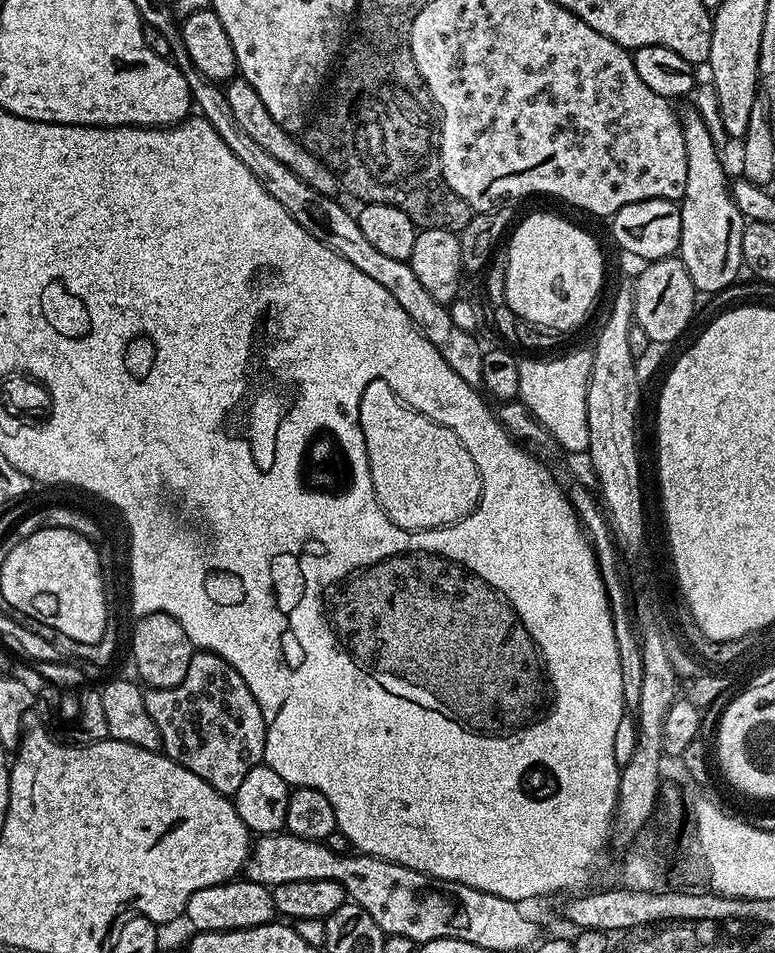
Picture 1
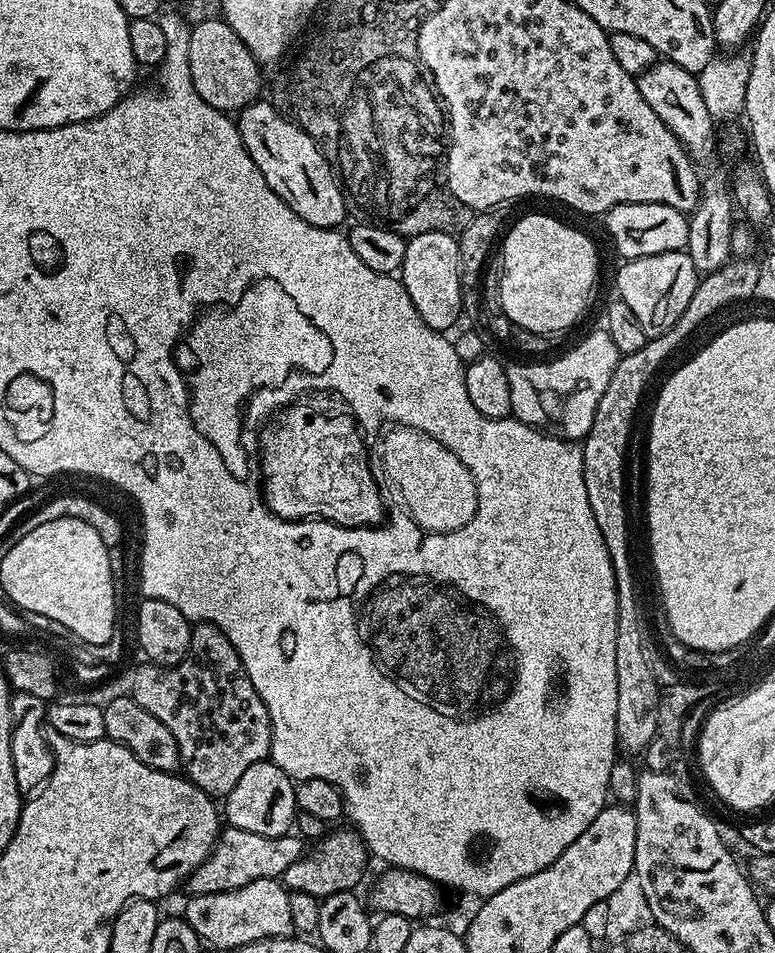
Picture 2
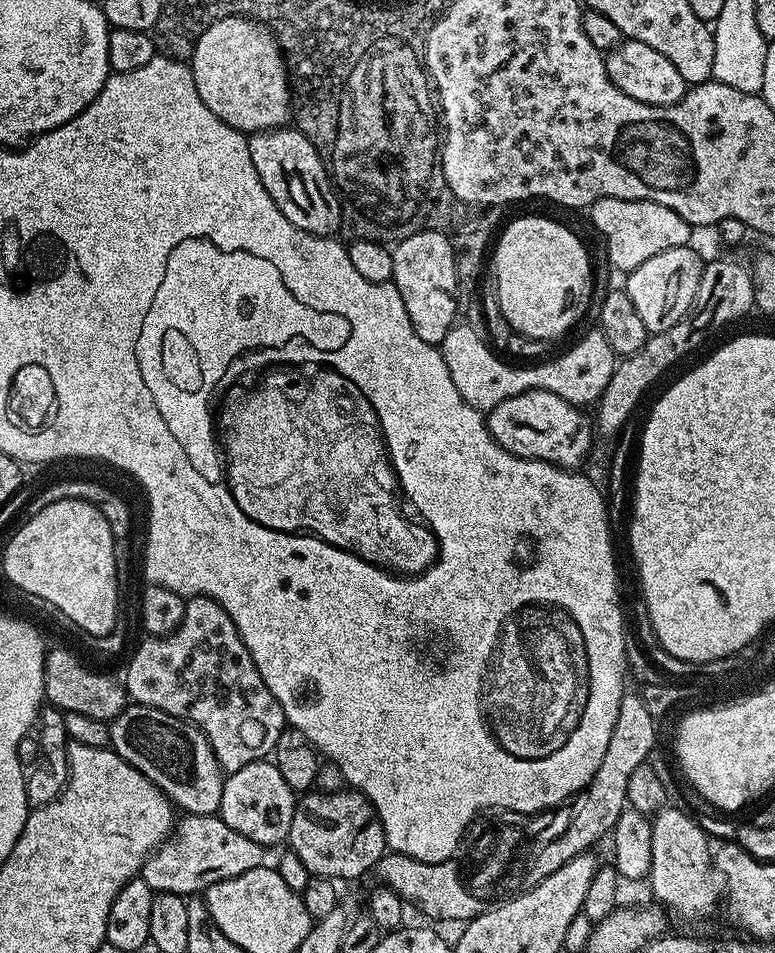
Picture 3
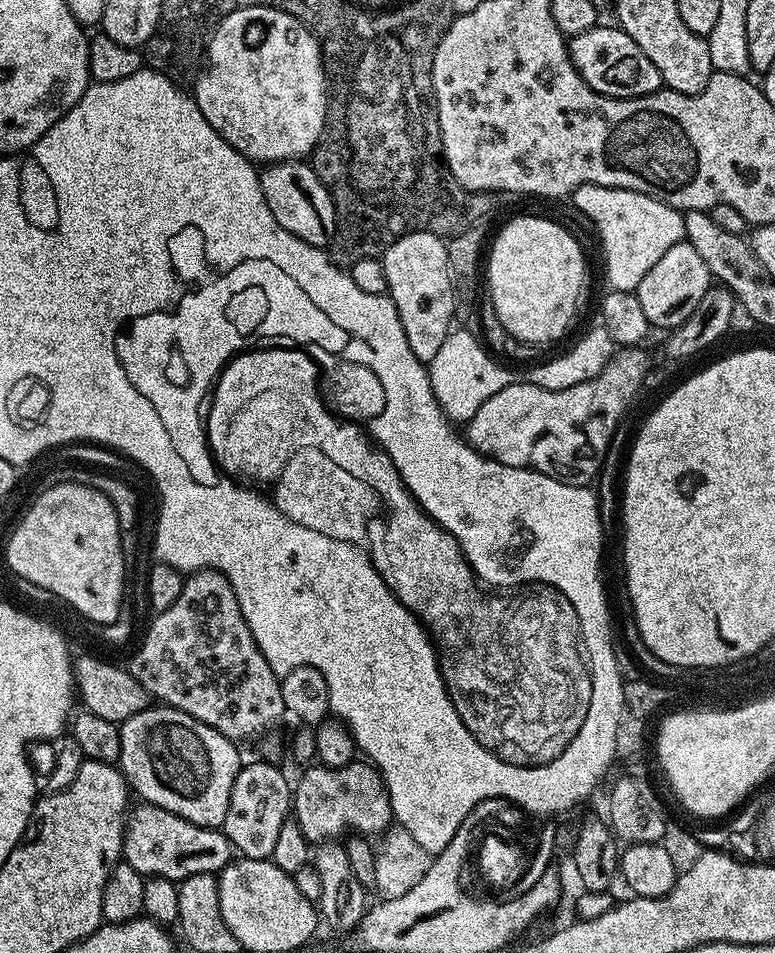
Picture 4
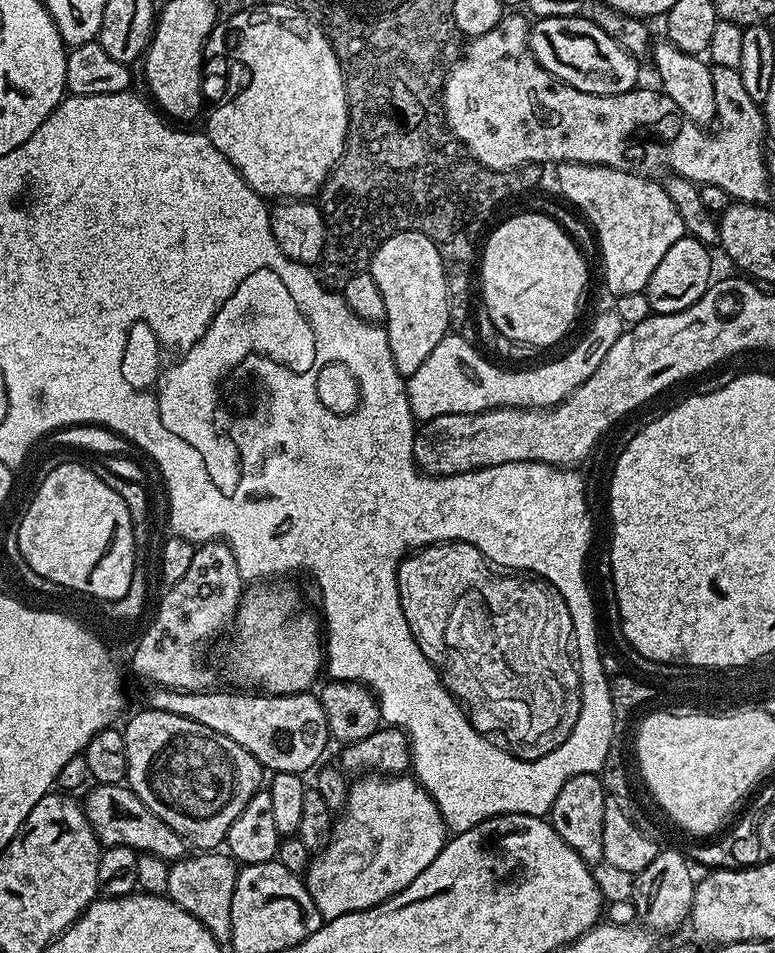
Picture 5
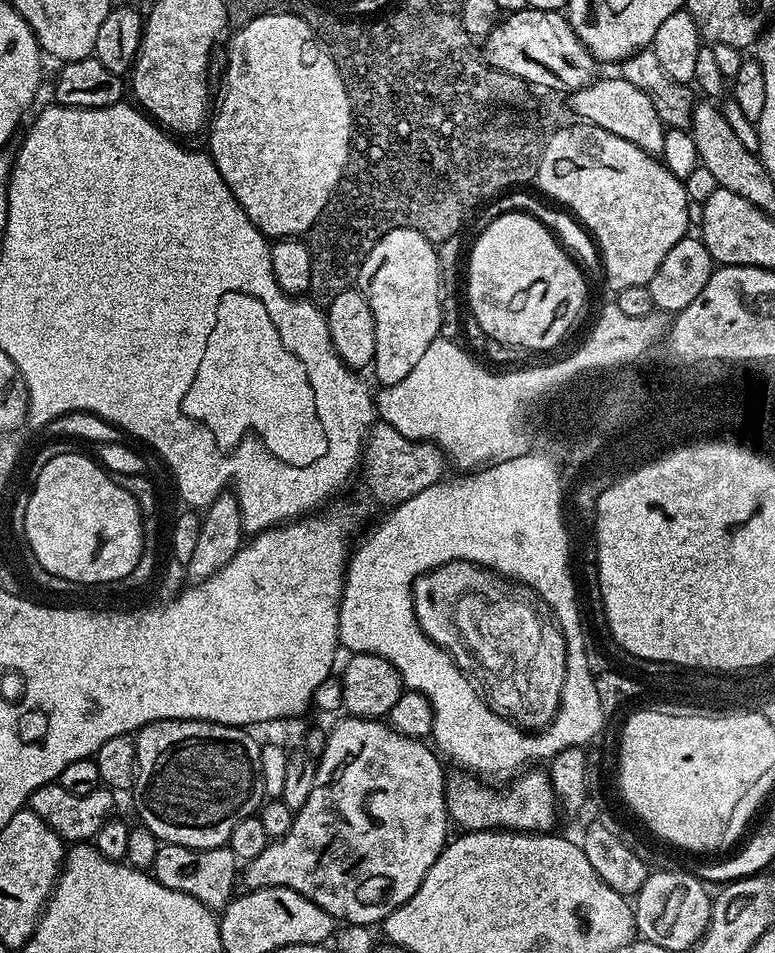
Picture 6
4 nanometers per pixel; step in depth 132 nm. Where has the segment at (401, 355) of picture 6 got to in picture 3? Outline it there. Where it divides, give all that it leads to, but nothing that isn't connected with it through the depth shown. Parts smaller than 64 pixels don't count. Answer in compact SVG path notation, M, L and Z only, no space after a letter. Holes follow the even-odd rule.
M416 232L399 241L391 249L394 262L394 274L391 283L395 284L398 294L402 294L402 306L406 306L406 314L410 314L410 326L414 326L414 334L422 338L422 342L439 345L446 334L457 323L456 312L456 253L452 250L451 239L442 232Z

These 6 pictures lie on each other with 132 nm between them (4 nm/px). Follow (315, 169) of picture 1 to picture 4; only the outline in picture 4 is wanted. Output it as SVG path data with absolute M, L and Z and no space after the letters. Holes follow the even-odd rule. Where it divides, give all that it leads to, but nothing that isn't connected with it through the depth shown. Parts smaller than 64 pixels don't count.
M283 160L281 164L269 164L260 172L262 194L274 222L282 230L290 230L294 238L302 238L315 248L327 249L336 232L336 211L328 187L318 178L311 163L298 160Z

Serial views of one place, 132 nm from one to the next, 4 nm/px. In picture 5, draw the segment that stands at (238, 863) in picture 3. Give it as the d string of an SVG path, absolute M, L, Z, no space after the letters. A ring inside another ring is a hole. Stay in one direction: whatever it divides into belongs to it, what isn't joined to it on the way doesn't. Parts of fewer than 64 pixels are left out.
M127 783L96 784L93 789L93 792L88 797L83 797L82 803L86 818L90 822L94 834L100 840L101 845L130 846L135 852L149 852L169 862L180 860L185 856L185 840L177 832L170 830L170 826L166 826L166 822L162 822L162 818L158 818L158 814L154 814L150 810L150 806L146 806L146 802L142 802L142 798L138 798L138 794L134 794L134 790L128 787Z

